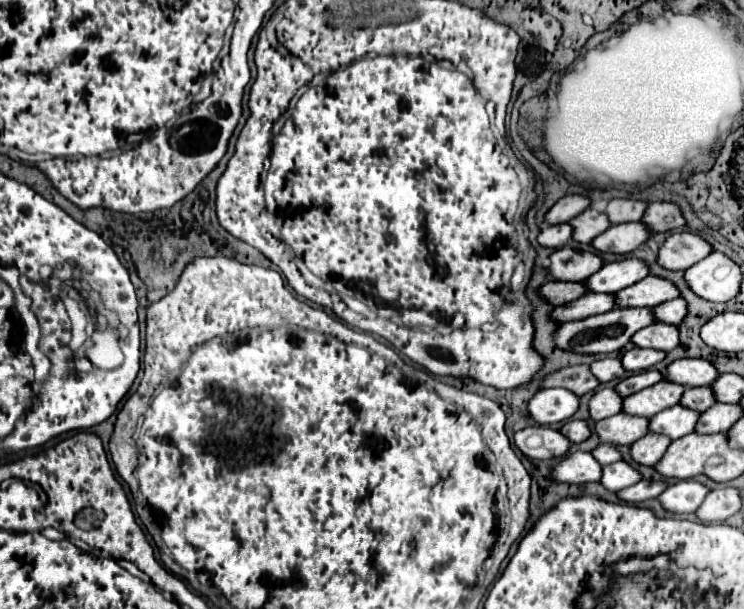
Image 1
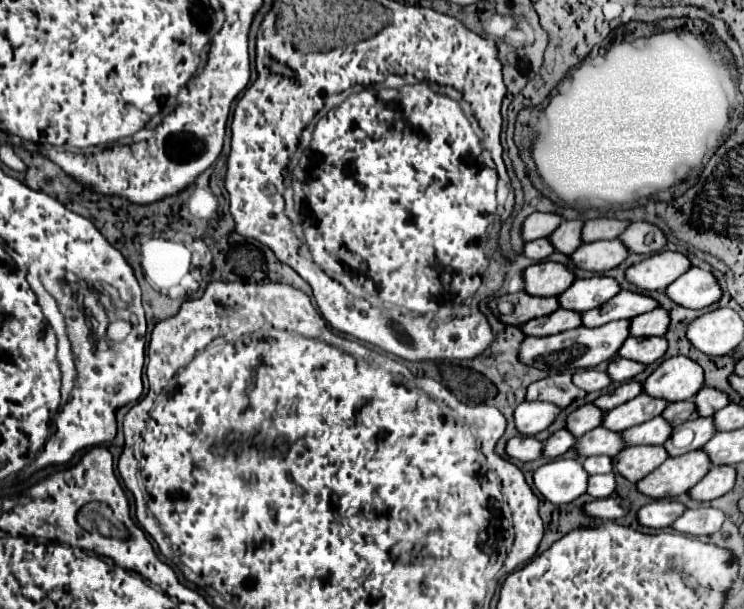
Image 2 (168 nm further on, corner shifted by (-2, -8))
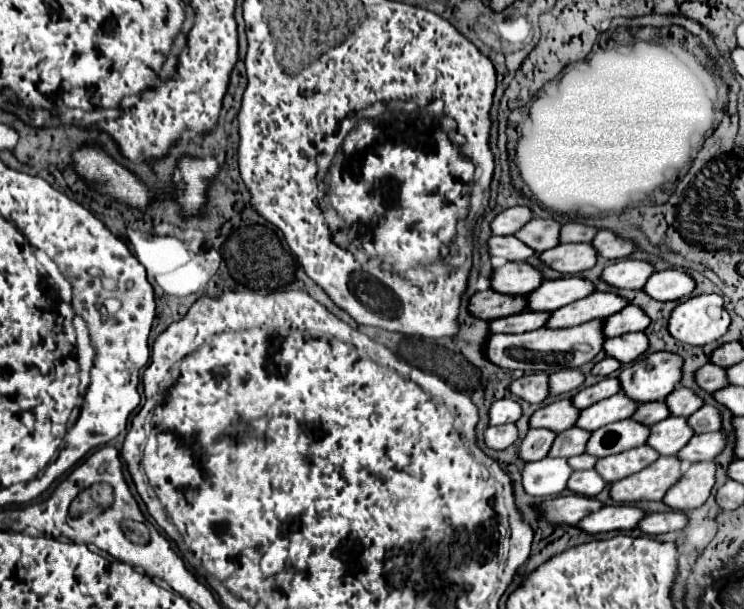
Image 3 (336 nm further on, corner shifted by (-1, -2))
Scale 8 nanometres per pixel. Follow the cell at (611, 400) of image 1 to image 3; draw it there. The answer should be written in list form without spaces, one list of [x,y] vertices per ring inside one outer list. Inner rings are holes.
[[[561,399],[555,401],[551,405],[541,407],[539,411],[535,411],[535,415],[531,417],[531,427],[545,427],[551,429],[555,433],[561,433],[565,429],[571,429],[577,423],[577,417],[581,415],[581,409],[577,409],[573,405],[571,399]]]

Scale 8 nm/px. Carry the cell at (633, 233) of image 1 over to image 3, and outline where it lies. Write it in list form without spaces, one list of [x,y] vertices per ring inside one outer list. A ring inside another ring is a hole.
[[[565,243],[539,253],[539,257],[545,265],[559,273],[577,275],[585,269],[591,269],[597,263],[599,253],[591,243]]]

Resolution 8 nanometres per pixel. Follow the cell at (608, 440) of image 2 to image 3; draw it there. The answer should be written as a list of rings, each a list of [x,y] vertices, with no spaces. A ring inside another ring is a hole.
[[[579,427],[563,431],[557,435],[557,439],[549,451],[549,457],[569,459],[569,457],[581,455],[581,453],[585,453],[585,445],[587,445],[589,437],[591,437],[591,433],[585,429],[579,429]]]

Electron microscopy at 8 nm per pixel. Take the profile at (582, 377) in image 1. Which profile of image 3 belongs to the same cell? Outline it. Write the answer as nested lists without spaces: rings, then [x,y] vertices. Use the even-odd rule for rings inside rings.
[[[533,373],[511,383],[511,393],[529,401],[529,403],[543,403],[549,397],[549,375],[547,373]]]

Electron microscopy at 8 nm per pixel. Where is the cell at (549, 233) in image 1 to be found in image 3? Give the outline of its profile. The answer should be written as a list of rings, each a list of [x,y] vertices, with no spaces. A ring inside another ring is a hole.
[[[493,235],[489,239],[489,253],[493,257],[503,257],[507,261],[525,261],[535,255],[535,251],[529,249],[529,245],[525,245],[513,235],[507,235],[507,237]]]

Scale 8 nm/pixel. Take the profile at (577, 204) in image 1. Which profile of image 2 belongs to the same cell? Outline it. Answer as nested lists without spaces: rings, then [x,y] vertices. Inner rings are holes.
[[[532,213],[522,223],[522,239],[530,241],[546,237],[554,227],[558,227],[558,223],[562,223],[562,219],[554,213]]]

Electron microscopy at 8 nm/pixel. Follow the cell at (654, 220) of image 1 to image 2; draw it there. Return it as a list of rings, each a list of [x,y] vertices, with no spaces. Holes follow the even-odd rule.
[[[646,221],[630,223],[626,227],[626,233],[618,235],[616,239],[620,239],[630,253],[638,253],[638,255],[656,253],[666,245],[664,233],[656,225],[646,223]]]

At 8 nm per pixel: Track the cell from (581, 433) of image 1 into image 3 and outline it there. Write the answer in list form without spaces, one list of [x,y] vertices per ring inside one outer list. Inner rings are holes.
[[[529,429],[527,437],[519,445],[519,455],[525,461],[537,461],[547,457],[549,445],[553,445],[553,437],[557,437],[557,433],[553,433],[551,429]]]

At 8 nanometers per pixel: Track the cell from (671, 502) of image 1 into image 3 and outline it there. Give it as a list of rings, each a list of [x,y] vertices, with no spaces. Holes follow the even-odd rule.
[[[615,505],[615,507],[603,507],[583,521],[577,523],[579,529],[587,533],[607,533],[607,531],[621,531],[621,529],[633,529],[639,525],[643,517],[647,517],[639,507],[633,505]]]

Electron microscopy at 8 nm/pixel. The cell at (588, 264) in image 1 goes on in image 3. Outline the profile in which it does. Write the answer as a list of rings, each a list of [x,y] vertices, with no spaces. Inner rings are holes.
[[[505,263],[493,271],[491,287],[503,295],[525,295],[543,283],[543,273],[529,263]]]

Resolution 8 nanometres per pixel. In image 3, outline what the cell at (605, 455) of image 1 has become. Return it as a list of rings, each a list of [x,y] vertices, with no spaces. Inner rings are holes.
[[[583,453],[583,455],[579,455],[579,457],[569,459],[569,465],[571,465],[575,471],[579,471],[579,469],[591,469],[591,467],[595,467],[595,461],[599,461],[599,457],[593,457],[593,455],[589,455],[589,453]]]

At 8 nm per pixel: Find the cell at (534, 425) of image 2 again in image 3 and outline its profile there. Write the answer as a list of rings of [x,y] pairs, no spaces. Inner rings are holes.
[[[501,399],[491,405],[489,413],[489,425],[505,425],[505,423],[517,423],[521,419],[521,405],[513,399]]]

